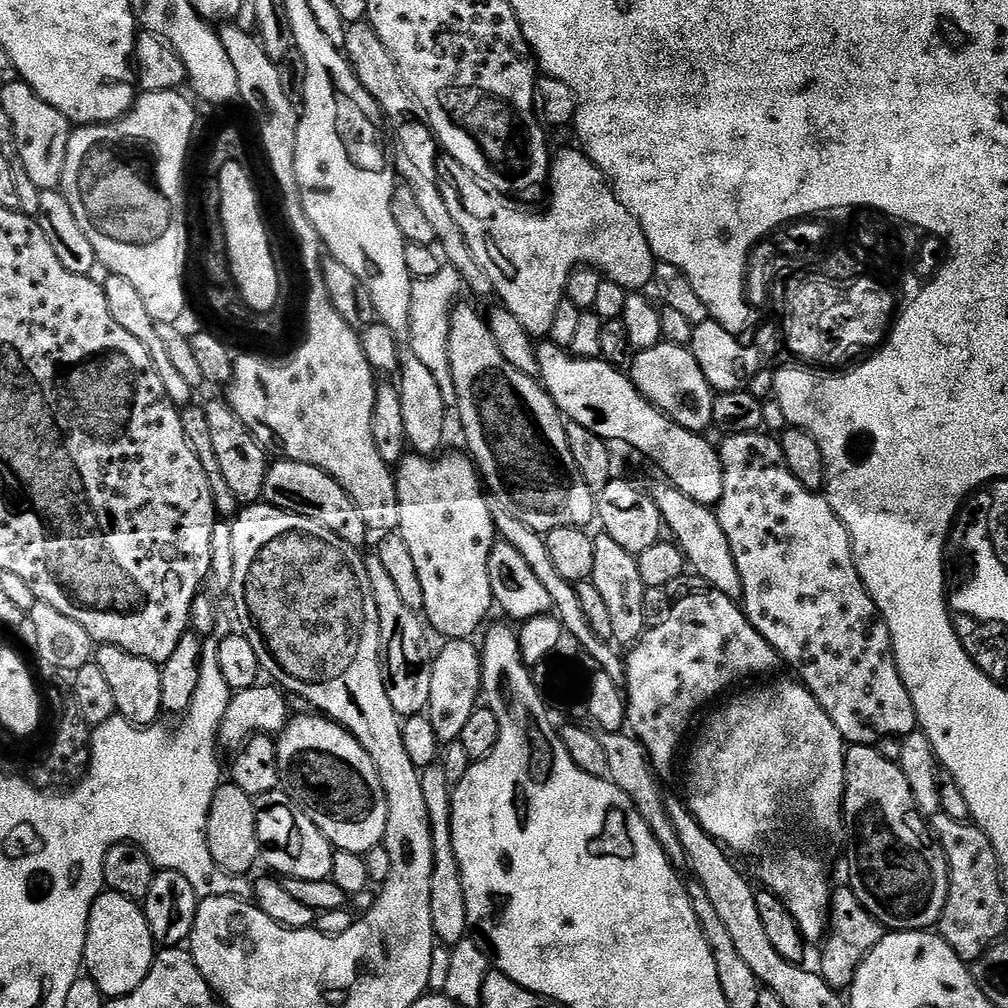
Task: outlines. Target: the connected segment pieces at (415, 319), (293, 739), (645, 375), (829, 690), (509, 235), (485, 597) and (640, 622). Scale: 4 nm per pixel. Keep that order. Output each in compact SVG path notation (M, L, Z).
M442 266L433 276L417 279L412 285L412 309L410 310L410 333L412 344L410 350L434 374L434 382L438 382L438 390L442 390L445 405L456 403L456 391L452 381L452 371L448 368L448 322L450 313L457 303L462 281L460 272L451 266Z
M323 714L311 715L293 715L279 733L275 741L279 779L333 849L365 854L383 845L386 834L386 794L378 770L374 770L370 754L342 725Z
M661 342L645 352L636 352L631 368L630 379L640 395L675 424L697 434L703 433L703 428L712 424L714 389L706 382L694 354L685 345Z
M764 430L754 432L734 432L723 437L724 441L718 444L720 453L720 465L722 466L722 498L716 505L714 511L718 522L721 523L722 532L726 536L730 550L733 552L734 565L741 575L741 597L742 607L748 621L774 646L774 650L780 655L781 661L785 665L789 664L795 675L802 681L804 687L809 688L814 694L814 698L830 714L830 722L838 726L838 730L844 736L849 745L867 744L875 745L885 738L903 738L917 731L916 711L912 705L910 694L898 674L896 659L892 653L892 636L888 633L888 628L884 625L879 612L876 611L876 604L870 598L870 594L864 588L862 578L856 569L856 563L852 557L852 543L848 537L848 531L843 522L834 514L830 506L828 497L820 492L812 492L784 464L784 455L779 439L775 435L767 436Z
M579 147L564 148L551 157L552 201L541 216L503 204L497 193L482 187L465 168L457 167L455 171L456 192L444 192L446 206L450 214L454 214L454 222L458 224L458 230L462 230L476 265L488 277L491 291L500 295L499 303L522 322L529 336L547 337L551 320L565 299L564 285L568 275L577 266L598 270L603 279L612 280L625 290L644 290L647 284L649 287L653 283L654 257L642 226L629 214L626 206L622 206L604 173Z
M408 454L401 459L394 472L396 512L400 515L398 531L414 558L418 578L422 581L423 615L431 631L441 632L445 641L467 640L475 637L480 623L487 618L488 611L493 611L494 608L488 559L498 536L496 536L496 524L492 521L493 505L482 487L482 477L475 463L467 455L464 455L465 457L444 455L440 454L433 458Z
M600 534L592 541L594 546L594 570L590 577L594 586L598 586L598 594L602 594L606 602L606 611L610 614L610 630L612 640L617 645L631 646L644 635L644 595L646 589L642 582L642 574L638 574L638 562L633 553L622 550L614 538Z

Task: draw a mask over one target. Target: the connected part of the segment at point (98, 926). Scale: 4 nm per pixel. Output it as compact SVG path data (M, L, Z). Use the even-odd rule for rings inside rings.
M101 892L88 915L83 967L104 997L115 998L133 992L146 978L157 951L158 945L152 938L143 907L117 892Z

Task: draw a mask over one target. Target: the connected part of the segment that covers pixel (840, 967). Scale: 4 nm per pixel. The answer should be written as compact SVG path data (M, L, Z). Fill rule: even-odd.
M843 886L831 893L830 923L823 941L824 953L820 956L818 971L830 987L837 990L851 989L852 980L856 976L858 966L866 958L872 947L885 936L885 929L858 902L856 895L848 886Z

